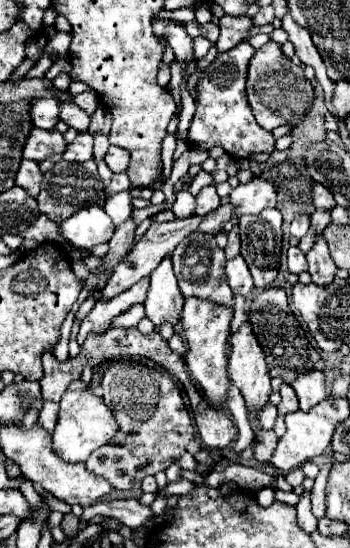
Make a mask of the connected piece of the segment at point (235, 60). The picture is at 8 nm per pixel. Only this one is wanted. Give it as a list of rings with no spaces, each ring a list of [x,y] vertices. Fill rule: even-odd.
[[[249,42],[237,44],[237,48],[231,48],[229,52],[217,54],[213,64],[207,68],[203,78],[197,84],[199,92],[199,104],[197,112],[189,126],[189,142],[211,150],[213,146],[225,148],[227,154],[233,158],[247,158],[251,152],[273,152],[275,140],[271,132],[263,130],[249,108],[247,96],[245,96],[245,82],[247,82],[247,64],[253,58],[255,48]]]

